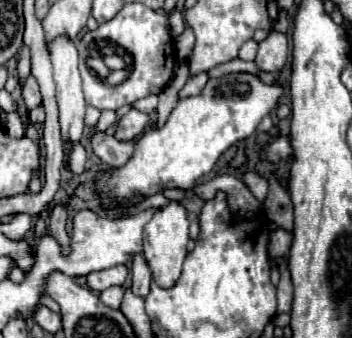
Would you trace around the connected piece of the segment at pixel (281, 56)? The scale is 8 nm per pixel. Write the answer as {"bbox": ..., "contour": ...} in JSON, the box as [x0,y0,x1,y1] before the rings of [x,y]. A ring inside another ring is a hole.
{"bbox":[256,31,288,71],"contour":[[[272,31],[260,45],[256,55],[256,65],[262,71],[280,71],[288,59],[288,39],[286,35]]]}

